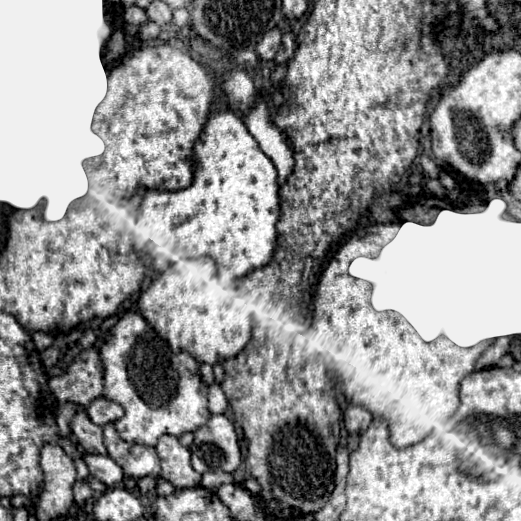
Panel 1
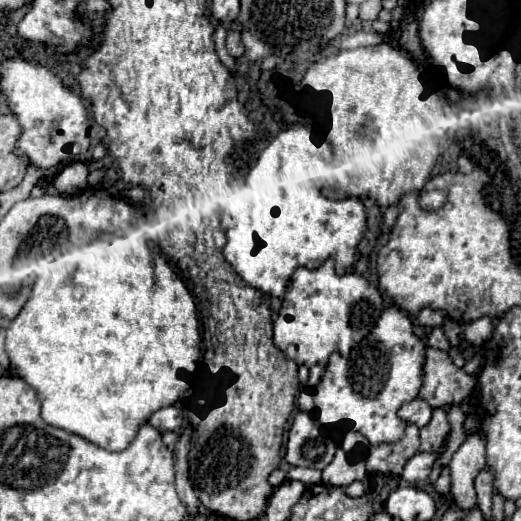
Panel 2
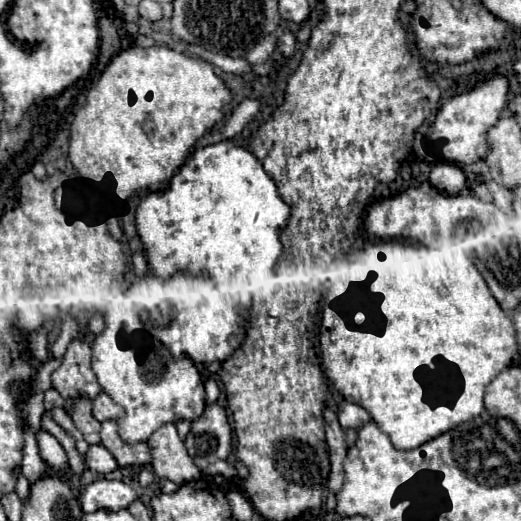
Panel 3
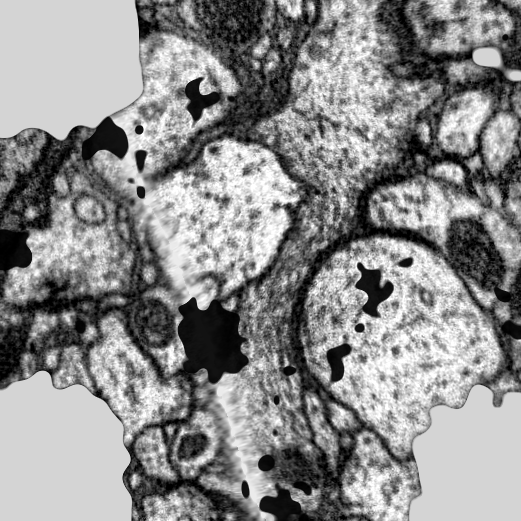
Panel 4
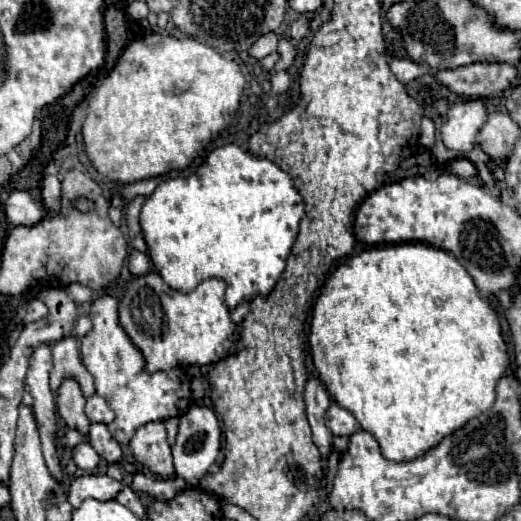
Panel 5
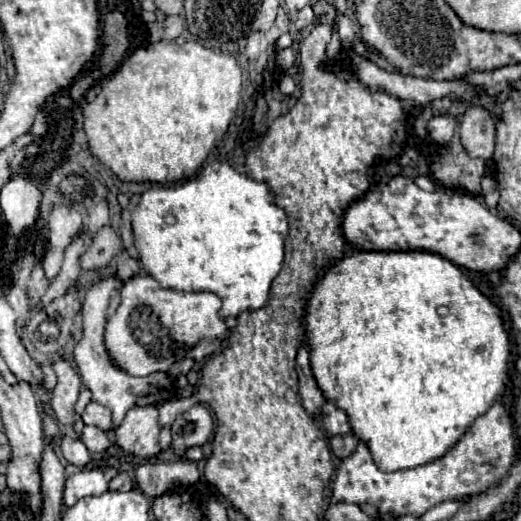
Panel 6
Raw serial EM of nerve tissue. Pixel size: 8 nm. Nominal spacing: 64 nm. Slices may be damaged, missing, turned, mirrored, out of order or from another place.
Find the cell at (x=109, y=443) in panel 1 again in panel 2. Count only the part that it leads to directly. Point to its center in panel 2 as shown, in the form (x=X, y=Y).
(x=388, y=459)

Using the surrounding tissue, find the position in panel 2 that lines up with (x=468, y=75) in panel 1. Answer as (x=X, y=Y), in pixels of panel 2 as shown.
(x=54, y=76)

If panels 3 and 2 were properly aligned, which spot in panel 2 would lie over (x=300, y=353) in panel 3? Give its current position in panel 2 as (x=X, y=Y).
(x=220, y=358)

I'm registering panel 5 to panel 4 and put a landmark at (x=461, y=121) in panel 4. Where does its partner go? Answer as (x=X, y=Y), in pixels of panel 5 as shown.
(x=465, y=124)

